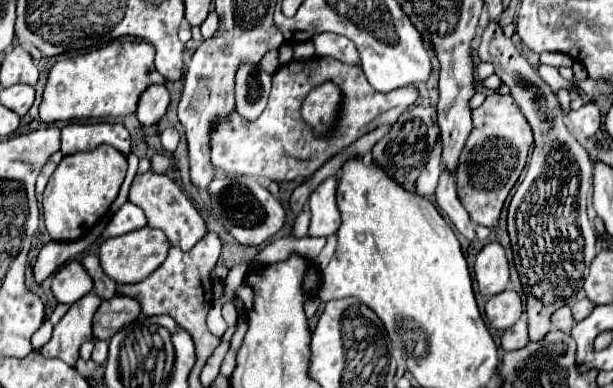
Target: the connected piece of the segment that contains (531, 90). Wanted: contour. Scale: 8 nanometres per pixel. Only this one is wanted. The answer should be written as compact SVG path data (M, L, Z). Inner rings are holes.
M489 21L477 49L481 61L495 67L495 75L511 89L511 97L529 121L535 149L517 193L511 199L507 225L513 247L513 261L521 277L529 315L529 339L539 341L547 335L553 311L583 289L589 265L595 257L595 231L587 219L587 191L591 187L593 163L587 149L571 135L565 125L563 109L553 89L537 75L527 59L503 35L497 21Z

